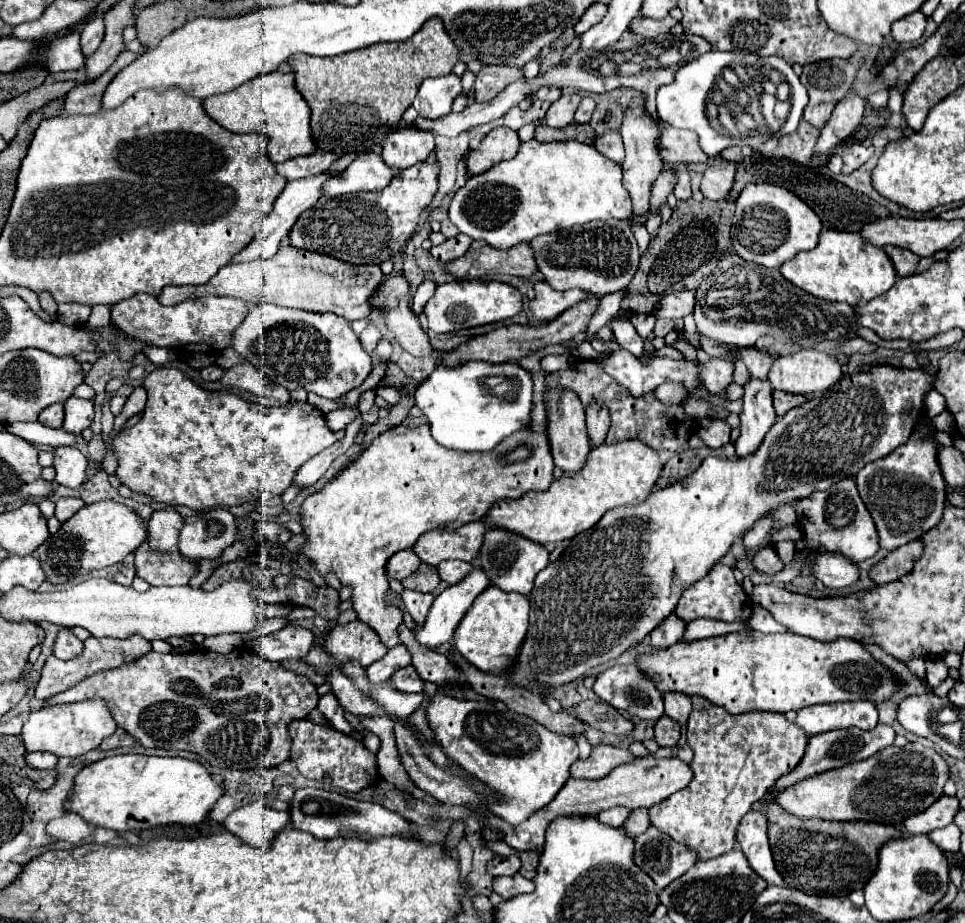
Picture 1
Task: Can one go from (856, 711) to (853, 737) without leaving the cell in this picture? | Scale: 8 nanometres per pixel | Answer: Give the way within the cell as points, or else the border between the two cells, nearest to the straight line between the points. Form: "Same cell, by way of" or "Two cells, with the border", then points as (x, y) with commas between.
Two cells, with the border (808, 737), (816, 736), (823, 732), (830, 732), (831, 730), (840, 730), (852, 727), (857, 727), (861, 730), (872, 730), (878, 723)

